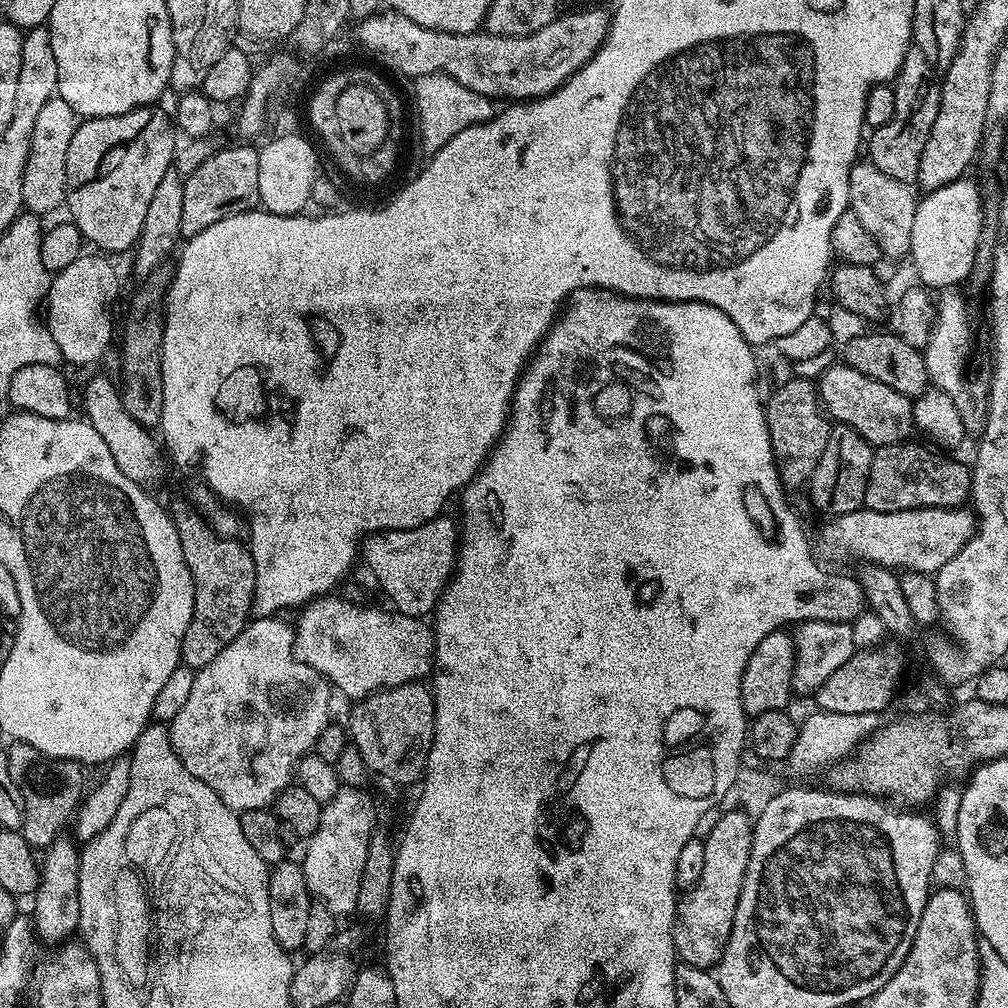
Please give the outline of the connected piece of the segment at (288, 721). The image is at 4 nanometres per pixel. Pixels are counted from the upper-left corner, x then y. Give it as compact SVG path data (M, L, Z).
M272 615L261 620L249 619L243 630L238 634L238 638L234 638L234 642L230 642L230 646L226 646L226 650L222 650L222 654L218 654L218 658L214 658L214 662L210 662L206 667L195 673L190 698L186 699L186 704L182 706L182 710L178 711L177 716L171 720L168 728L168 737L172 739L174 750L178 754L178 758L182 758L186 770L190 770L190 774L194 774L194 778L206 782L206 786L210 786L216 791L218 798L222 798L222 802L238 814L246 810L268 808L275 801L276 796L285 787L293 783L296 775L296 765L299 764L301 758L309 755L315 749L318 736L322 734L322 730L326 730L326 726L330 723L331 716L328 715L332 712L333 689L328 681L318 674L318 670L306 666L306 662L302 662L296 657L294 654L296 634L293 625L289 621L287 624L286 621L280 619L284 618L277 618Z

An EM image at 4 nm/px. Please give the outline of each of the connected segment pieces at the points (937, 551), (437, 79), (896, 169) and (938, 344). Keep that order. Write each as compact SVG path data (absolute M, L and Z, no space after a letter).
M968 506L911 508L893 512L862 507L850 514L831 517L827 523L820 532L820 540L825 550L840 560L852 556L865 565L935 574L958 554L958 550L962 550L962 546L966 546L966 542L970 542L978 527L978 516Z
M443 72L422 75L415 79L416 84L416 116L418 118L418 134L420 146L425 155L431 156L442 146L454 138L455 134L468 129L474 124L488 121L496 113L493 101L484 95L462 86L460 82Z
M909 47L906 58L894 81L894 106L896 113L886 126L875 129L867 137L867 159L882 174L890 174L890 178L898 178L898 182L915 185L918 166L922 158L922 150L926 150L926 138L930 138L930 130L934 130L934 118L938 118L940 109L940 84L937 69L922 54L920 49Z
M948 290L941 296L944 297L939 297L936 304L936 322L929 334L929 342L922 349L928 378L937 389L945 391L954 400L967 425L967 431L976 434L982 428L982 412L972 405L972 388L964 373L968 368L968 355L972 352L972 316L968 313L968 304L960 290Z

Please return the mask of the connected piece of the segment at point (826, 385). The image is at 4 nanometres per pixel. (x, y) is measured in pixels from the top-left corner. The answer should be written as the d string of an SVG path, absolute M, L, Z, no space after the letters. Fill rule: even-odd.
M837 362L825 370L818 377L818 391L820 393L820 404L823 406L825 413L836 424L845 424L854 430L858 430L858 434L862 434L862 438L866 438L869 444L873 446L899 444L907 441L911 437L908 435L914 432L913 401L910 397L906 394L898 394L898 390L886 386L886 382L874 382L874 378L866 378L866 374L854 370L849 364Z

